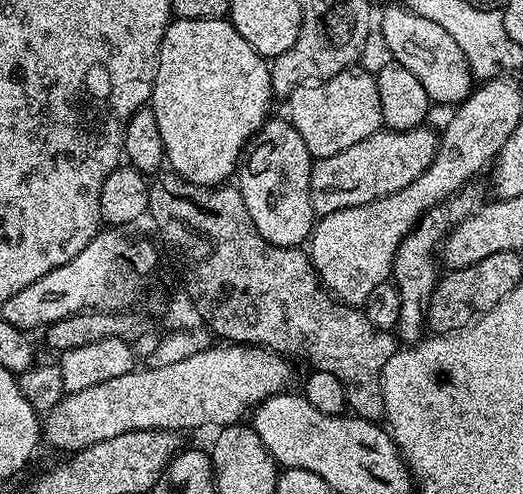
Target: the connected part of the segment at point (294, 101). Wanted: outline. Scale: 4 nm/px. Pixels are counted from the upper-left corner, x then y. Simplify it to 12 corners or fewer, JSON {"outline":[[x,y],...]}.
{"outline":[[360,66],[302,84],[286,101],[315,160],[384,127]]}

